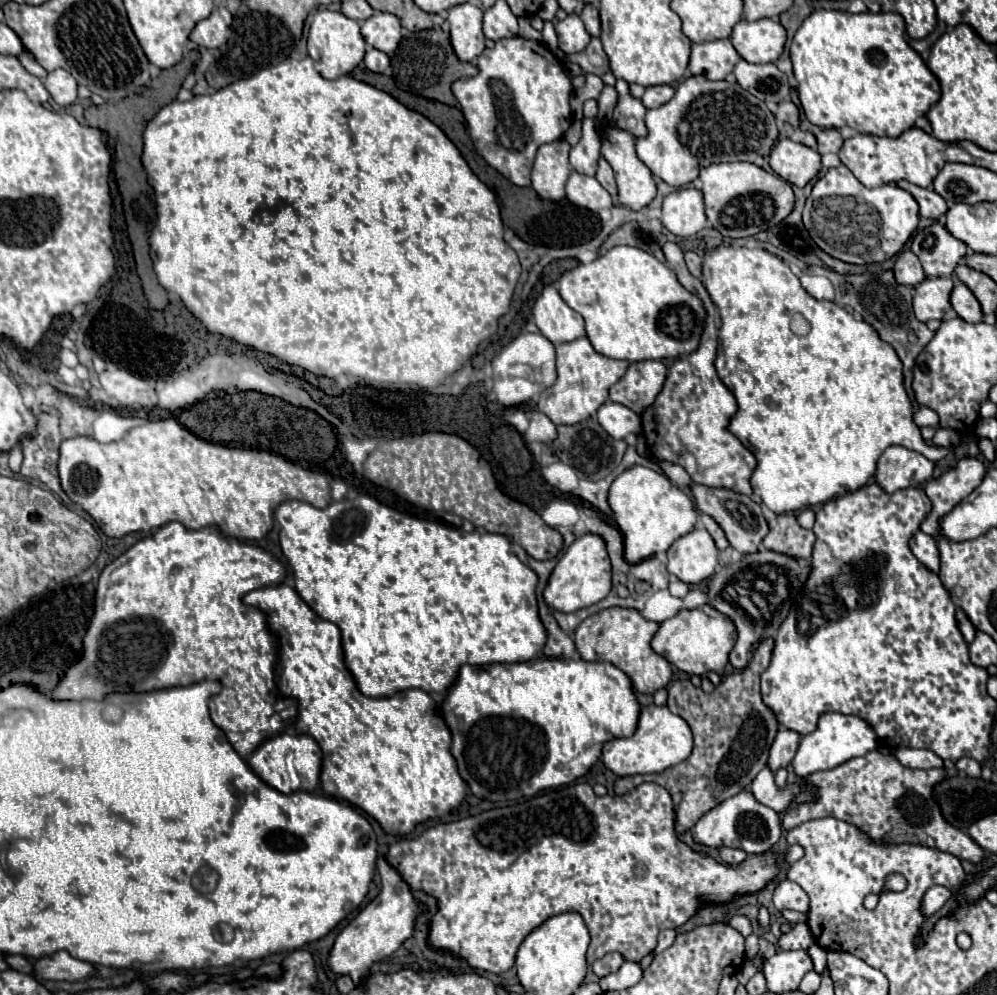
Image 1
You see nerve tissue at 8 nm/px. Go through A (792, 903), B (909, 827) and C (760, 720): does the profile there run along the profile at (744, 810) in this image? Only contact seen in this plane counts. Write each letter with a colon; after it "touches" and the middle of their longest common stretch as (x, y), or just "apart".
A: apart
B: touches (781, 822)
C: touches (717, 804)

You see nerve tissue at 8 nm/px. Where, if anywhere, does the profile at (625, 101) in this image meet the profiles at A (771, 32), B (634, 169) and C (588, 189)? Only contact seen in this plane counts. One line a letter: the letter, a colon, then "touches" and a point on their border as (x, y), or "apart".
A: apart
B: touches (623, 129)
C: apart

